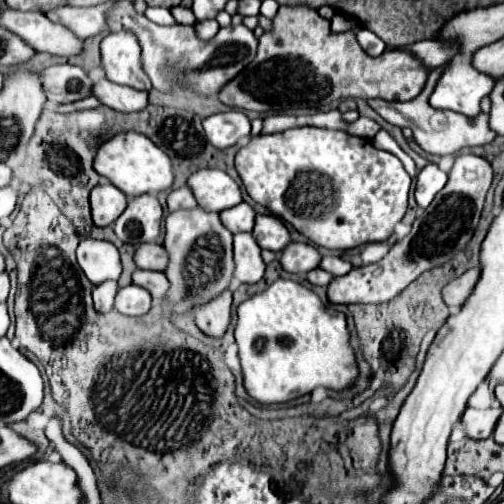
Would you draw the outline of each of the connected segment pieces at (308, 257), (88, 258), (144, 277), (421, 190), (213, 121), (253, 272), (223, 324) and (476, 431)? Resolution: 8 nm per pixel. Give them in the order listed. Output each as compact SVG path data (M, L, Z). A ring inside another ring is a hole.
M288 243L282 251L280 265L288 273L308 273L320 265L322 255L314 245L308 243Z
M82 239L76 249L76 257L78 257L78 265L94 285L108 279L118 281L122 273L118 249L110 241Z
M136 269L132 273L132 283L148 289L152 297L160 297L160 299L166 295L168 285L170 285L164 273L160 273L160 271L142 271L142 269Z
M428 163L416 177L416 203L426 209L436 193L446 185L446 173L438 169L438 165Z
M242 111L210 115L202 121L202 127L204 127L206 139L218 149L232 147L240 137L250 135L250 119Z
M236 233L234 235L234 261L236 271L234 279L238 283L258 283L264 275L264 261L260 255L260 247L252 233Z
M224 291L214 301L196 307L196 325L208 337L222 337L230 325L232 293Z
M466 407L462 415L464 433L470 439L488 439L492 435L492 429L498 421L500 413L496 409L474 409Z

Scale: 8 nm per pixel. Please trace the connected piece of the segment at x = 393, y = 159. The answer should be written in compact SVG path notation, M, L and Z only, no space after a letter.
M298 127L252 137L248 145L236 153L236 171L248 195L256 203L288 221L298 233L318 247L338 251L354 249L364 243L386 241L408 209L408 191L412 183L396 155L376 149L368 139L320 127Z

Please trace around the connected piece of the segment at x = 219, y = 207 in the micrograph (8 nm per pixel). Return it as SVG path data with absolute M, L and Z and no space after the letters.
M200 169L190 175L188 187L192 189L198 205L204 211L220 213L242 201L236 181L220 169Z

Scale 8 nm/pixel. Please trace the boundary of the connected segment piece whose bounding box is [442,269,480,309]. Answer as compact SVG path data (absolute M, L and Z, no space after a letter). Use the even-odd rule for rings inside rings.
M468 269L464 275L460 275L458 279L454 279L452 283L448 283L442 289L442 299L450 309L458 309L462 307L460 303L464 303L468 299L468 295L472 293L472 287L476 285L480 277L480 269Z

